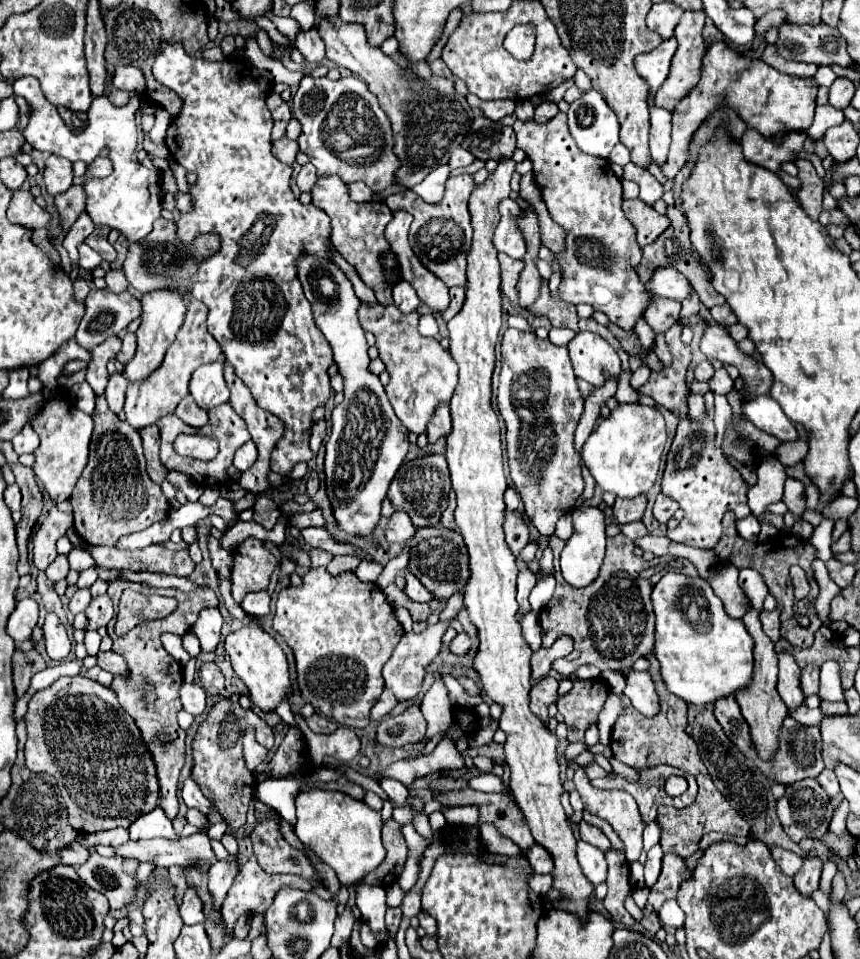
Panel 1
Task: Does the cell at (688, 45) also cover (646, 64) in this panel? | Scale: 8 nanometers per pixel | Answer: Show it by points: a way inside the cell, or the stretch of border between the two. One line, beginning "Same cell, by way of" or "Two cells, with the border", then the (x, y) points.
Two cells, with the border (653, 95), (659, 90), (665, 79), (668, 79), (673, 57), (678, 49), (678, 41), (674, 36)

